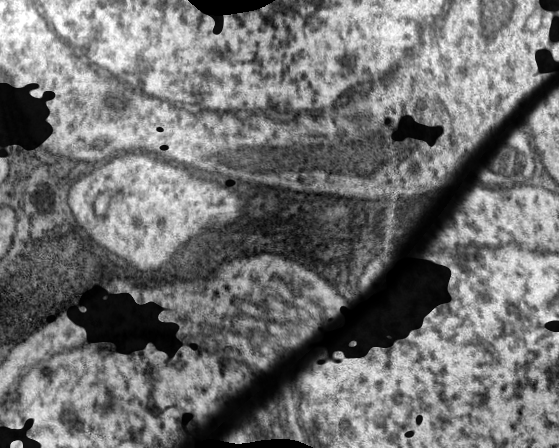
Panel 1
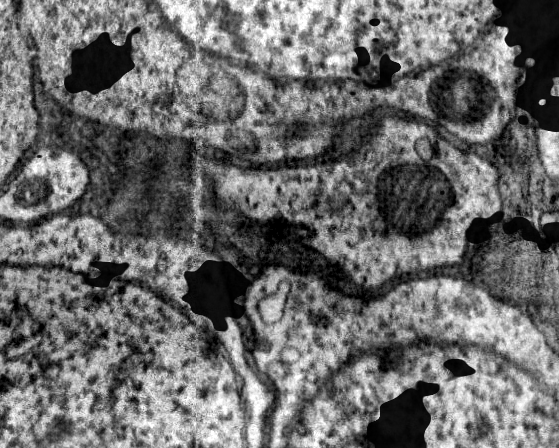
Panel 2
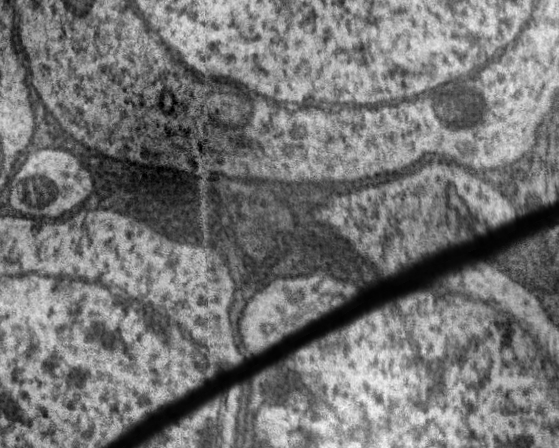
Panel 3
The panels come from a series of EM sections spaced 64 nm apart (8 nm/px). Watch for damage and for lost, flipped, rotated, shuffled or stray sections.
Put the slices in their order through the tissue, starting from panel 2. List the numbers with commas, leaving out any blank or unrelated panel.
2, 3, 1

